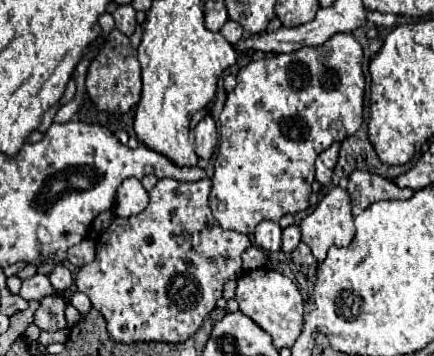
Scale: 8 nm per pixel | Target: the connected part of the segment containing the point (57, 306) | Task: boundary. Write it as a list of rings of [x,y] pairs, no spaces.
[[[47,296],[41,300],[37,312],[35,312],[35,324],[41,330],[55,332],[61,328],[67,328],[65,322],[65,302],[59,300],[57,296]]]

